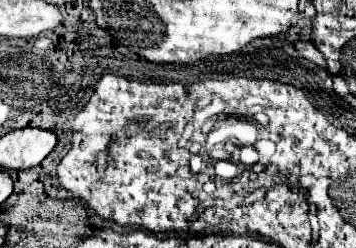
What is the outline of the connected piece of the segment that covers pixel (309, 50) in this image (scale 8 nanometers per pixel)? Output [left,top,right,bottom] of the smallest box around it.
[295,40,325,68]

